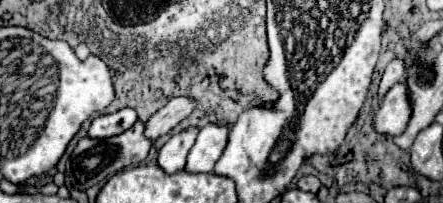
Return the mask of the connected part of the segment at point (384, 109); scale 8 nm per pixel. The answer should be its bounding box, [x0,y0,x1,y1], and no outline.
[375,84,411,136]

